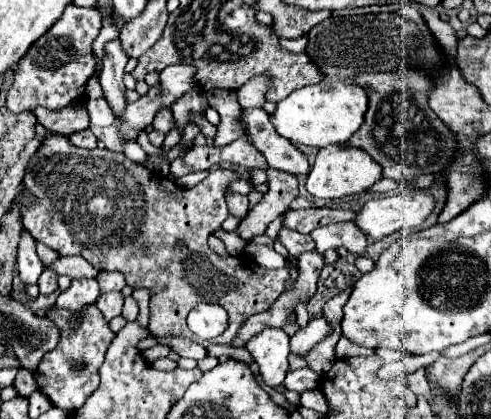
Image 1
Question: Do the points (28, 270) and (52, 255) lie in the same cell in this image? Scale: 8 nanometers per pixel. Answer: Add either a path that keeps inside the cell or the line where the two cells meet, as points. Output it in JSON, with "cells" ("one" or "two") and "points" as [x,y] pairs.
{"cells":"two","points":[[36,242],[36,253],[38,254],[41,262],[43,262],[44,268]]}

